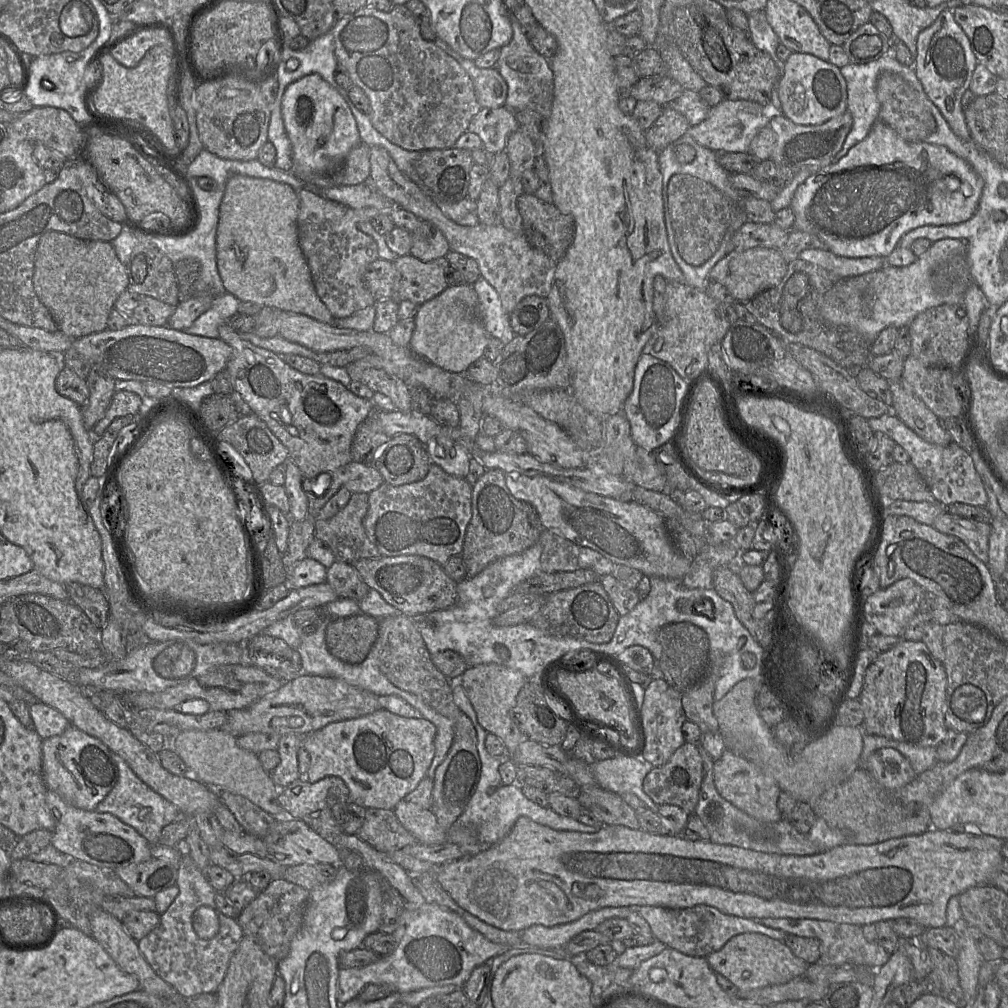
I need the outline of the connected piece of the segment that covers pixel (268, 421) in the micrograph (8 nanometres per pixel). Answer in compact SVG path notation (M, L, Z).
M228 324L219 326L219 339L232 348L232 355L226 365L234 392L249 410L262 420L277 439L287 448L289 458L300 472L313 478L318 472L331 475L326 492L317 496L317 500L330 499L343 486L343 467L352 462L351 444L359 425L374 410L371 400L354 395L341 383L321 374L307 375L290 367L281 356L272 351L254 346L234 331Z

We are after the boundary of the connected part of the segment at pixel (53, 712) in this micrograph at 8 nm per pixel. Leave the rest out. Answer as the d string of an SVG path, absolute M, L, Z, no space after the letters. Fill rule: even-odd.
M40 701L29 705L34 730L42 740L62 734L70 722L56 709Z

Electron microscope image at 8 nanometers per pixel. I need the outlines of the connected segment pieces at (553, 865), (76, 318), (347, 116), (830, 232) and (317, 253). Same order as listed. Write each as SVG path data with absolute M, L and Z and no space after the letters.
M521 816L498 843L473 856L442 865L419 860L403 849L386 854L408 873L432 873L457 905L505 931L523 931L534 924L552 927L604 907L636 905L682 909L699 904L746 919L808 918L862 927L879 921L912 918L929 929L946 926L946 909L952 896L993 883L996 874L1002 872L1003 844L1002 839L990 835L930 828L918 835L876 844L844 844L814 855L784 855L655 835L622 825L604 825L595 833L554 830Z
M50 231L43 234L38 242L33 286L58 329L75 340L107 329L109 314L118 297L128 287L127 268L120 262L109 242L81 240L62 232Z
M313 73L289 84L282 98L282 118L292 148L292 172L303 182L337 170L352 148L361 141L356 120L338 91L319 74Z
M877 121L872 126L868 135L853 146L838 163L818 169L796 189L790 204L795 216L793 229L807 232L818 237L826 244L827 250L840 256L887 258L894 250L901 237L915 228L926 225L951 225L969 220L978 209L983 187L983 180L969 163L946 147L929 144L927 142L910 142L904 140L891 127L881 121Z
M308 187L296 190L300 200L297 218L299 245L319 299L334 319L343 319L377 302L364 285L363 276L368 265L378 259L378 246L371 236L358 229L358 224L373 220L380 211L373 207L351 208L313 190Z

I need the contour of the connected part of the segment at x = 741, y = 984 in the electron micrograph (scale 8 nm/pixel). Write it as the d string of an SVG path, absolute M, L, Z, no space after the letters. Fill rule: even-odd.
M755 932L732 937L720 950L709 954L706 960L715 973L723 975L740 991L784 984L803 974L809 966L796 957L783 941Z

